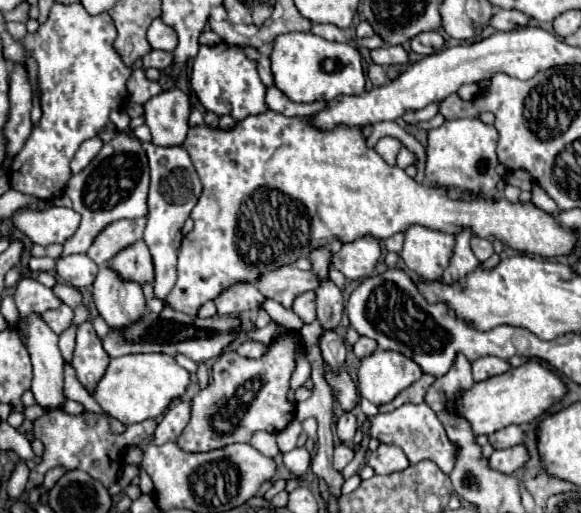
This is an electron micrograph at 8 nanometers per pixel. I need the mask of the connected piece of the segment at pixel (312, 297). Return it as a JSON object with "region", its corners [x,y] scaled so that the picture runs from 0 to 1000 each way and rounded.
{"region":[[[523,569],[506,585],[503,604],[520,620],[523,632],[534,632],[544,620],[544,573],[540,569]]]}

